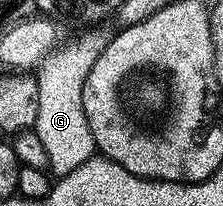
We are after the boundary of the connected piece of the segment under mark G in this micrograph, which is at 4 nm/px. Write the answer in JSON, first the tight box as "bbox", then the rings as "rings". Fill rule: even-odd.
{"bbox":[34,31,109,176],"rings":[[[92,31],[74,43],[53,50],[38,68],[35,76],[38,85],[38,117],[34,130],[38,141],[42,141],[42,146],[46,149],[53,176],[74,173],[78,165],[86,165],[86,161],[97,154],[94,133],[90,133],[90,121],[86,121],[82,93],[86,77],[90,77],[90,69],[94,69],[94,61],[98,61],[98,57],[106,49],[109,38],[109,32]]]}

